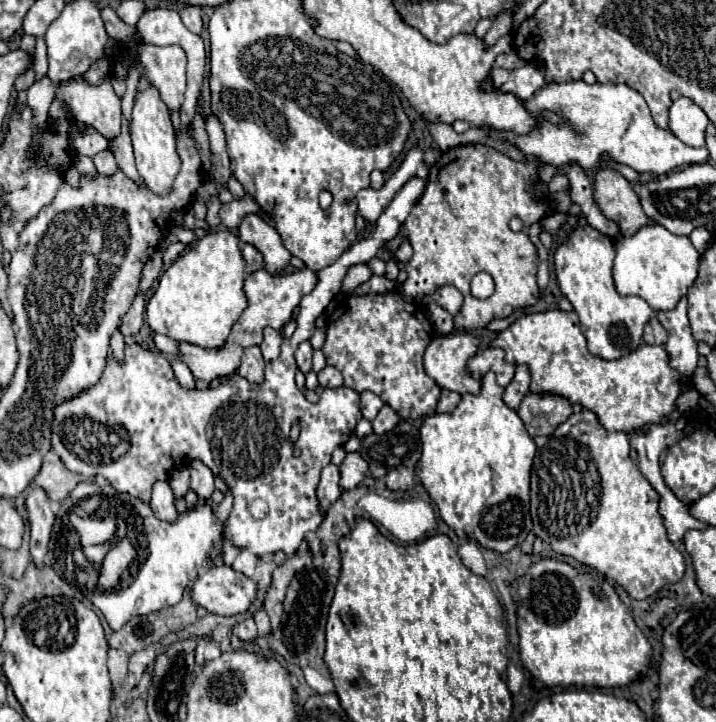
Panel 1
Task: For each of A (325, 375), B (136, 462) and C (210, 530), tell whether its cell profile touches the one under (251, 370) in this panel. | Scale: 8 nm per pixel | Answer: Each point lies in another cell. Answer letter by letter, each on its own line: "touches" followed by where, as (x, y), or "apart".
A: apart
B: touches (246, 379)
C: apart

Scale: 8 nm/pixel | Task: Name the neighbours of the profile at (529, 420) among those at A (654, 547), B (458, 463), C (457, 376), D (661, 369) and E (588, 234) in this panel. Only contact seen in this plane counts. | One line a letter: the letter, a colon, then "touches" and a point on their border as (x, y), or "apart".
A: touches (555, 428)
B: touches (523, 423)
C: apart
D: touches (554, 394)
E: apart

